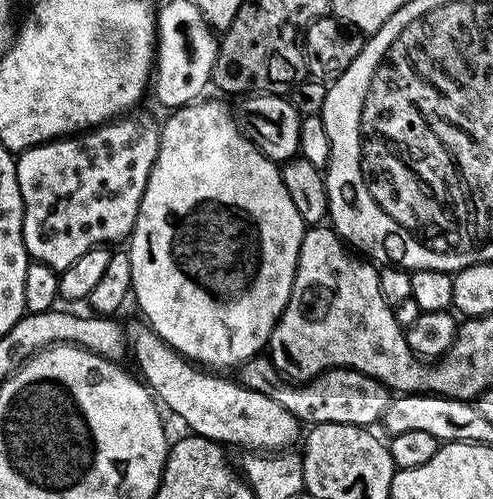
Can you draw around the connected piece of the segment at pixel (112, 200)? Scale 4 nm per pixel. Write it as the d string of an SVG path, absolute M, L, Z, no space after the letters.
M138 110L133 114L123 114L108 124L99 124L96 128L72 136L64 136L60 140L49 140L47 144L37 144L17 153L16 163L18 169L16 170L16 178L20 182L20 194L22 195L22 233L24 234L26 254L31 261L48 266L53 272L61 274L68 266L72 266L72 262L76 262L76 258L80 258L80 254L88 254L88 250L93 248L117 245L114 244L117 240L125 241L133 232L134 223L140 210L140 202L144 198L144 190L148 186L148 178L152 166L156 162L156 154L162 137L159 121L154 121L148 113L142 111Z

